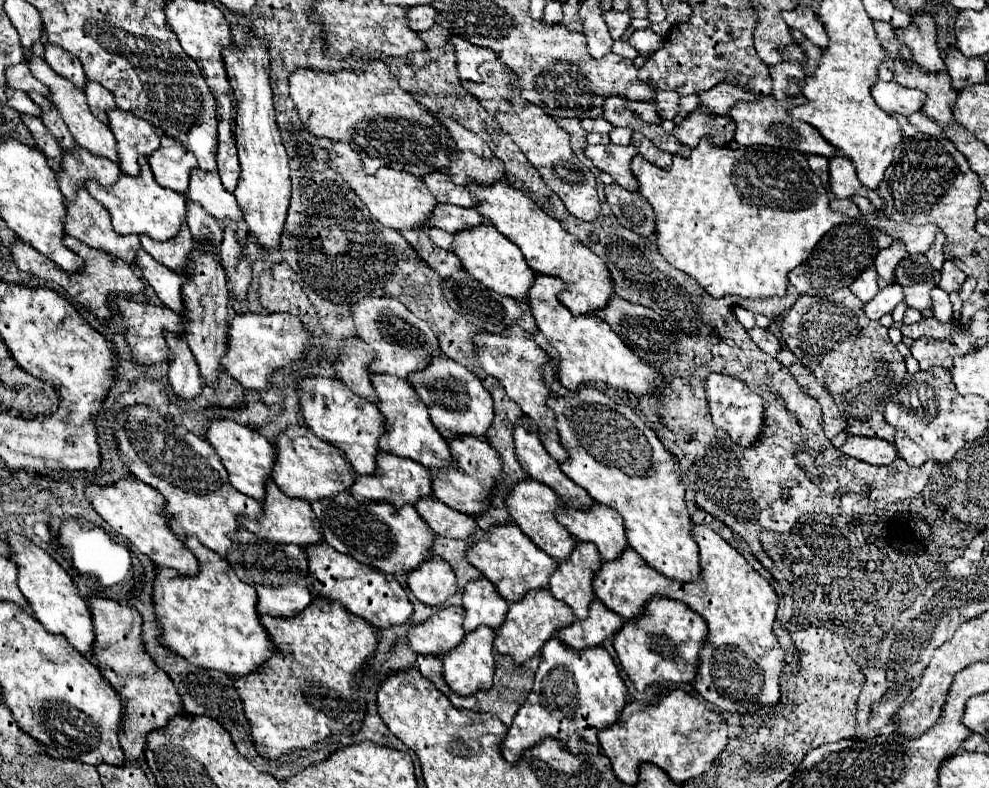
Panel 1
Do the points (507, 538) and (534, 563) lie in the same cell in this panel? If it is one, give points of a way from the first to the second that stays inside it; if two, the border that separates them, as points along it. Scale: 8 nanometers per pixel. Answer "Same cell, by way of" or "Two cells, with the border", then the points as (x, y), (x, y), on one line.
Same cell, by way of (519, 541)

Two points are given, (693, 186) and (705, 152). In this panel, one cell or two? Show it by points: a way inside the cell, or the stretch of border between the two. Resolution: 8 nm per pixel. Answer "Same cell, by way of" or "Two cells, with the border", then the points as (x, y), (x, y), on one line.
Same cell, by way of (706, 171)

